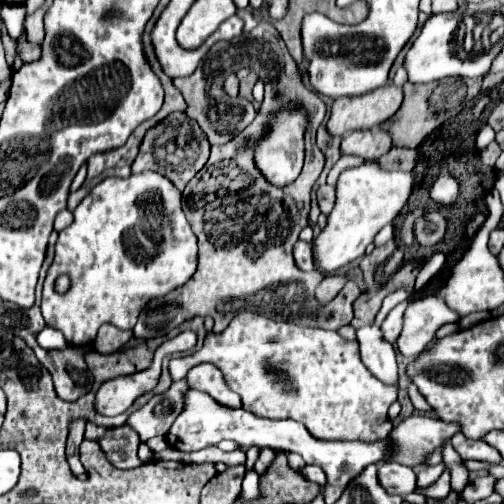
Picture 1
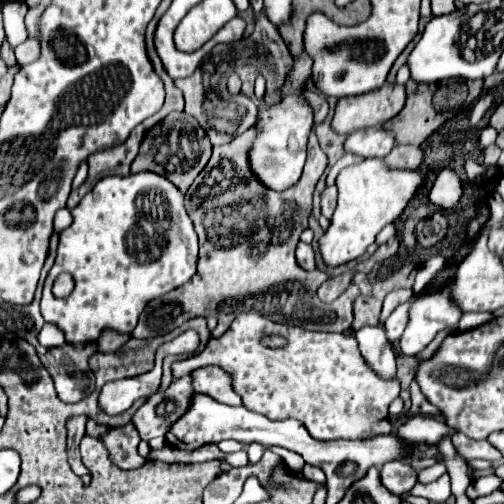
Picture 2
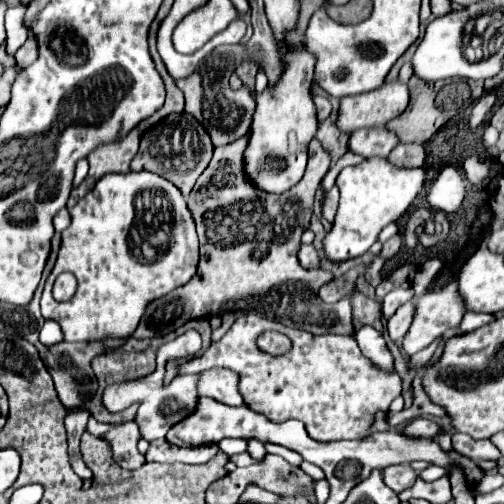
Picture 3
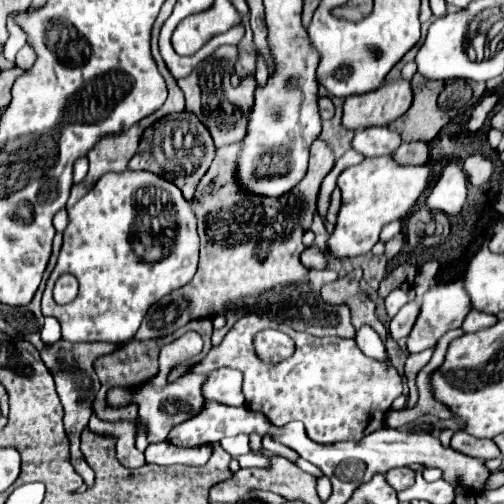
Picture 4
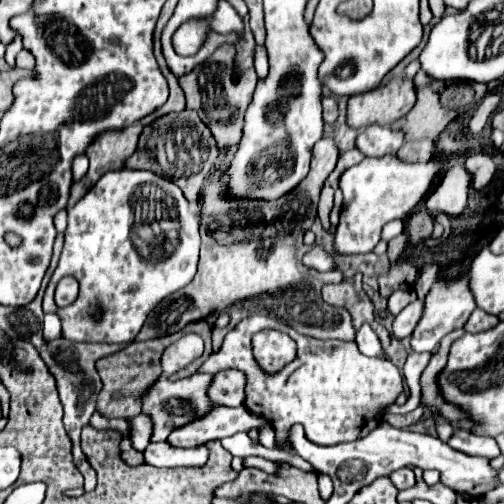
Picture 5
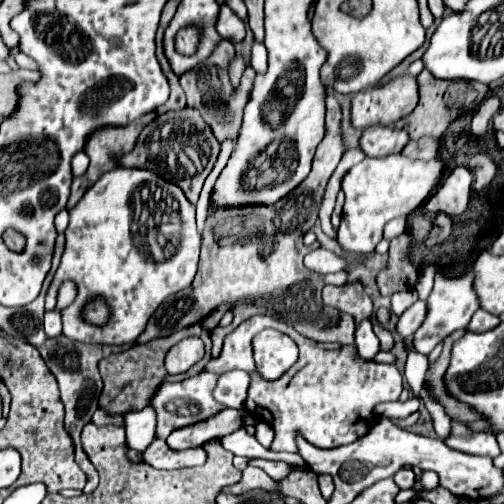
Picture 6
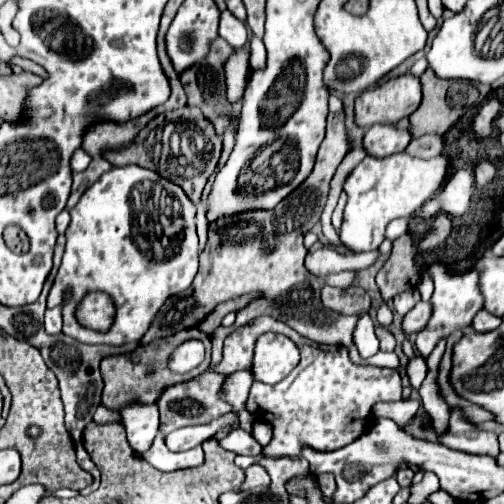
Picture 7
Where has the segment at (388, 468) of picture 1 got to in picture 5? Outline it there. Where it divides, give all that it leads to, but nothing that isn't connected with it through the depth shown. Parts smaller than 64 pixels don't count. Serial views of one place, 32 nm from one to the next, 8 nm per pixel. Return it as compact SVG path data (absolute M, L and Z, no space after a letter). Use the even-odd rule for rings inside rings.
M408 468L408 470L396 470L392 472L392 476L388 476L392 480L392 484L400 490L400 488L410 488L414 486L414 472Z

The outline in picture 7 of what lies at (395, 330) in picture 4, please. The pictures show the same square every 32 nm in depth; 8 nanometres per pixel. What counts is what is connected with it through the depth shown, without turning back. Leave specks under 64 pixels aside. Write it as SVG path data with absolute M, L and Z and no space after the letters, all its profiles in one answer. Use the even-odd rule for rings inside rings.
M418 302L404 318L402 318L402 330L404 330L404 336L412 336L414 332L422 330L430 318L430 304L428 302Z

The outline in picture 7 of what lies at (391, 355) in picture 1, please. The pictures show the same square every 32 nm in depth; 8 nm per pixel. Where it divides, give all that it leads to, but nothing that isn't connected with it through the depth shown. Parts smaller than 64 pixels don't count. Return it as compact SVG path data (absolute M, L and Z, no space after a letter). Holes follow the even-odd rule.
M368 314L358 320L358 326L354 330L354 344L362 358L370 358L378 352L378 338L374 334L374 322Z

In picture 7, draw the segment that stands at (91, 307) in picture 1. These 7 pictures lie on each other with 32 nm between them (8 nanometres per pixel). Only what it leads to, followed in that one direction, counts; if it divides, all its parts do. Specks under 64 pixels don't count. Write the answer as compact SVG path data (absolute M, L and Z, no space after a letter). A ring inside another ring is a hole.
M124 166L124 168L112 168L108 174L100 176L88 192L80 198L80 202L70 210L72 222L66 230L66 250L62 256L60 270L56 274L56 280L48 294L48 308L54 308L62 300L64 288L72 288L72 300L68 306L62 308L64 328L62 332L66 336L72 336L74 340L80 340L84 344L112 344L122 346L128 342L138 342L144 332L148 330L152 318L160 310L160 306L166 302L168 296L178 294L186 290L198 270L198 234L196 234L196 206L188 200L184 190L170 180L162 178L160 174L140 168L140 166ZM98 290L106 292L116 308L112 328L108 332L96 332L90 328L80 326L76 320L76 308L84 300L86 292Z

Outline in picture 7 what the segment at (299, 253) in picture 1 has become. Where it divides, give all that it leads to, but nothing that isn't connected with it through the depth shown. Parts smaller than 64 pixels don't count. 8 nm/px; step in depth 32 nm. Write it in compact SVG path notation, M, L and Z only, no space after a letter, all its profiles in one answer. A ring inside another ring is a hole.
M320 248L314 250L306 256L306 268L316 274L316 276L328 276L332 272L340 270L358 270L358 268L367 268L375 263L380 252L374 250L366 253L338 254L330 248Z

